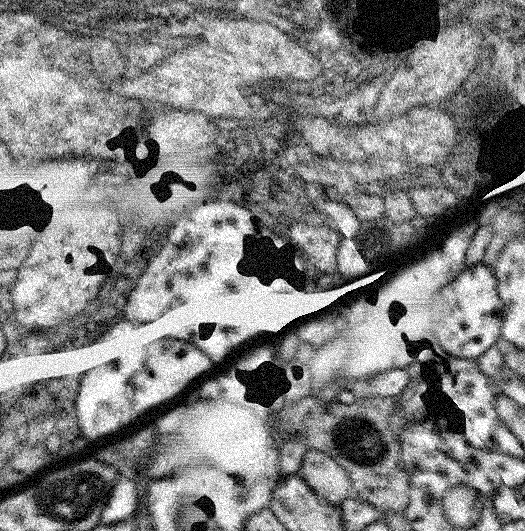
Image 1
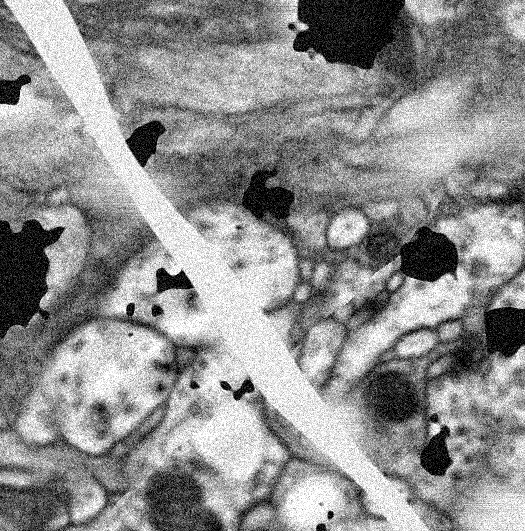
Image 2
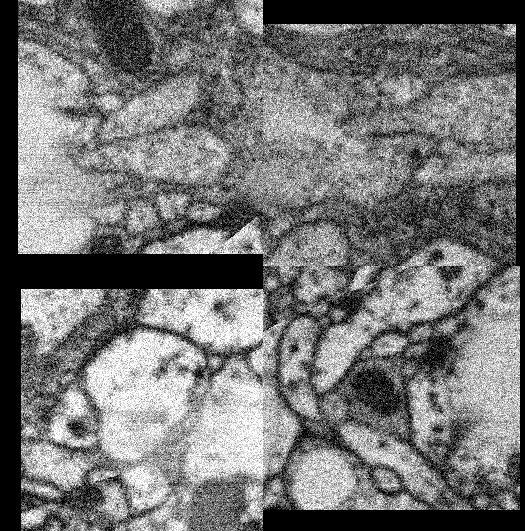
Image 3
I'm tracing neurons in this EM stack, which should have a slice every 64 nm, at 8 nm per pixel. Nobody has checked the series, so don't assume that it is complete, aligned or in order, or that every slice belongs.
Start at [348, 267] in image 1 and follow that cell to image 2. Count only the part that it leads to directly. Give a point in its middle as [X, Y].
[348, 227]

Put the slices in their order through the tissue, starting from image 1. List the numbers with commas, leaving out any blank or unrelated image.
1, 2, 3

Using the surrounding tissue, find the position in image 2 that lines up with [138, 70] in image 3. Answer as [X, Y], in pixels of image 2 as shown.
[406, 74]

